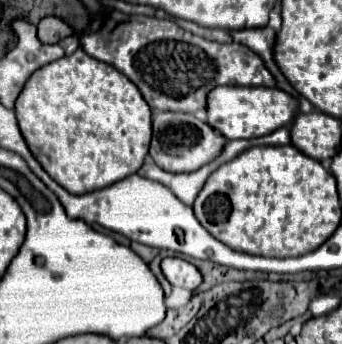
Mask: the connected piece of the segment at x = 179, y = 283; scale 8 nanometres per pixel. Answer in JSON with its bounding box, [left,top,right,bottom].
[161,257,203,291]

